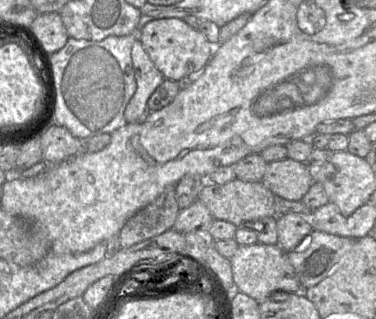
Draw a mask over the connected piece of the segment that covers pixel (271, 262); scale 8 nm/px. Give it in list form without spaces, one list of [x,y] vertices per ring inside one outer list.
[[[258,242],[251,245],[239,245],[230,261],[236,290],[247,294],[258,302],[270,297],[274,291],[302,292],[300,281],[288,260],[287,252],[278,244]]]

